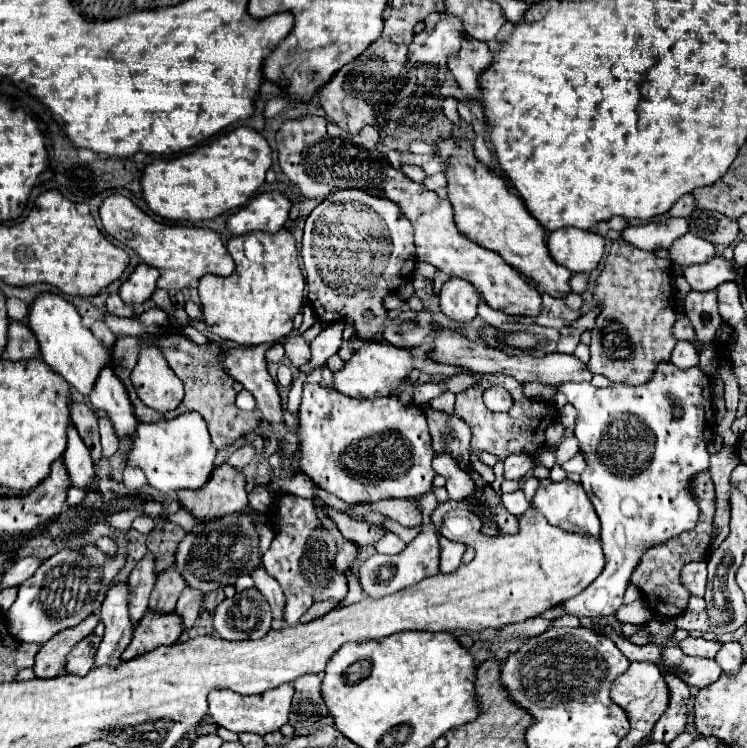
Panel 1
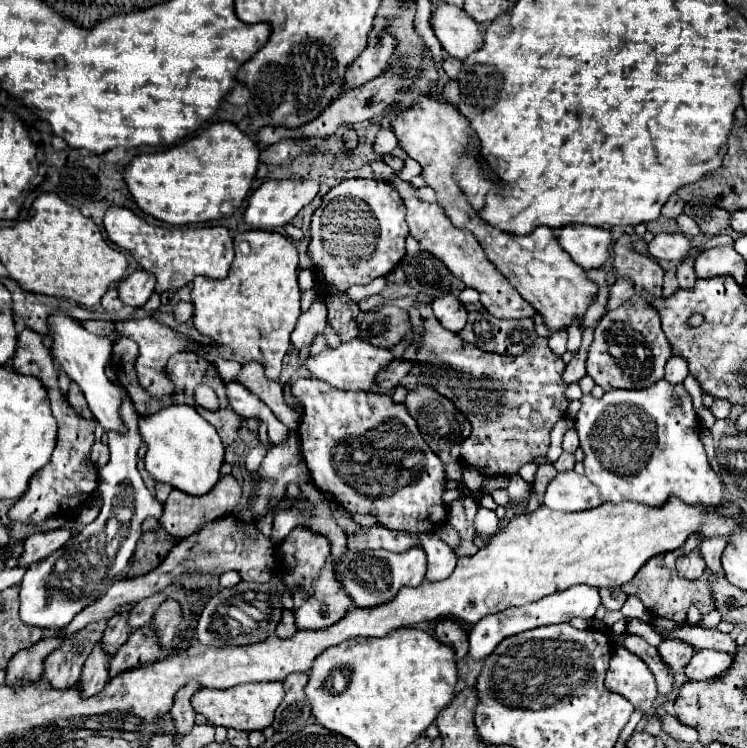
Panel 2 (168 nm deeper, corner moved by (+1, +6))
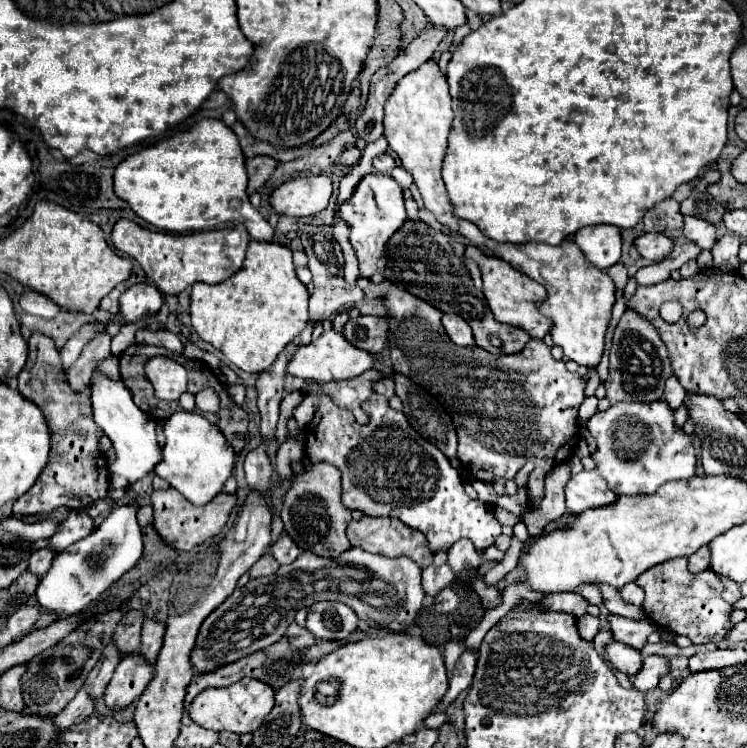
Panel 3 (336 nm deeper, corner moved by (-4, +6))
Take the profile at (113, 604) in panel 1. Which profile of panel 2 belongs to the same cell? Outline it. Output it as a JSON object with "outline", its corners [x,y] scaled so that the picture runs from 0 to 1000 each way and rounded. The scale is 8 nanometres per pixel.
{"outline":[[[133,857],[111,889],[111,900],[108,900],[108,910],[106,910],[111,929],[122,932],[141,918],[141,913],[146,910],[146,884],[149,884],[149,878],[143,878],[143,873],[138,870],[135,857]]]}

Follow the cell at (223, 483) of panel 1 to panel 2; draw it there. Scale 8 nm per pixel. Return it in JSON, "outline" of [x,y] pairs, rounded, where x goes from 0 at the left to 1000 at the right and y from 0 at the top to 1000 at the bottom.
{"outline":[[[296,635],[293,646],[274,662],[269,664],[258,664],[258,662],[250,662],[240,654],[232,654],[226,659],[226,667],[221,672],[221,686],[216,691],[216,702],[234,718],[234,721],[245,721],[250,718],[250,713],[266,707],[266,702],[277,699],[280,694],[285,697],[288,691],[299,691],[304,689],[307,683],[315,680],[315,675],[320,672],[323,667],[323,648],[317,646],[317,640],[312,635]]]}

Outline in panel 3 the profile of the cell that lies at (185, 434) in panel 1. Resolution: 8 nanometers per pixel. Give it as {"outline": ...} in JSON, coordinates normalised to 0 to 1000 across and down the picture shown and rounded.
{"outline":[[[241,549],[220,563],[222,595],[217,600],[220,616],[206,627],[212,638],[228,646],[236,656],[241,656],[257,675],[276,675],[284,664],[297,656],[297,648],[311,635],[313,627],[313,603],[300,590],[300,582],[289,568],[276,563],[265,552]]]}

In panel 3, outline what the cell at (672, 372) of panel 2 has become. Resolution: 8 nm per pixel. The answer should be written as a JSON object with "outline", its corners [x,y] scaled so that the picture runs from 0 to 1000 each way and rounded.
{"outline":[[[897,504],[897,507],[892,509],[886,533],[894,539],[897,547],[908,547],[908,544],[913,541],[916,531],[918,531],[918,523],[916,523],[916,517],[910,515],[910,509],[905,509],[905,504]]]}

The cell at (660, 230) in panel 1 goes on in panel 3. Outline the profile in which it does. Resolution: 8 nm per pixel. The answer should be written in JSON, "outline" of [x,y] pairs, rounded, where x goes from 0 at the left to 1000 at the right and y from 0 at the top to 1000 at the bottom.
{"outline":[[[916,290],[916,317],[950,336],[959,325],[959,303],[942,293]]]}

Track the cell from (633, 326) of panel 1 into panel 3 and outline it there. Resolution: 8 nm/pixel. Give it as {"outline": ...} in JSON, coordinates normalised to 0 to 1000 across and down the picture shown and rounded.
{"outline":[[[835,416],[835,421],[830,424],[822,440],[819,464],[817,464],[817,501],[809,512],[814,536],[819,541],[830,536],[841,539],[881,536],[886,531],[886,520],[894,504],[900,504],[900,491],[878,440],[873,440],[873,434],[867,434],[857,421]]]}

